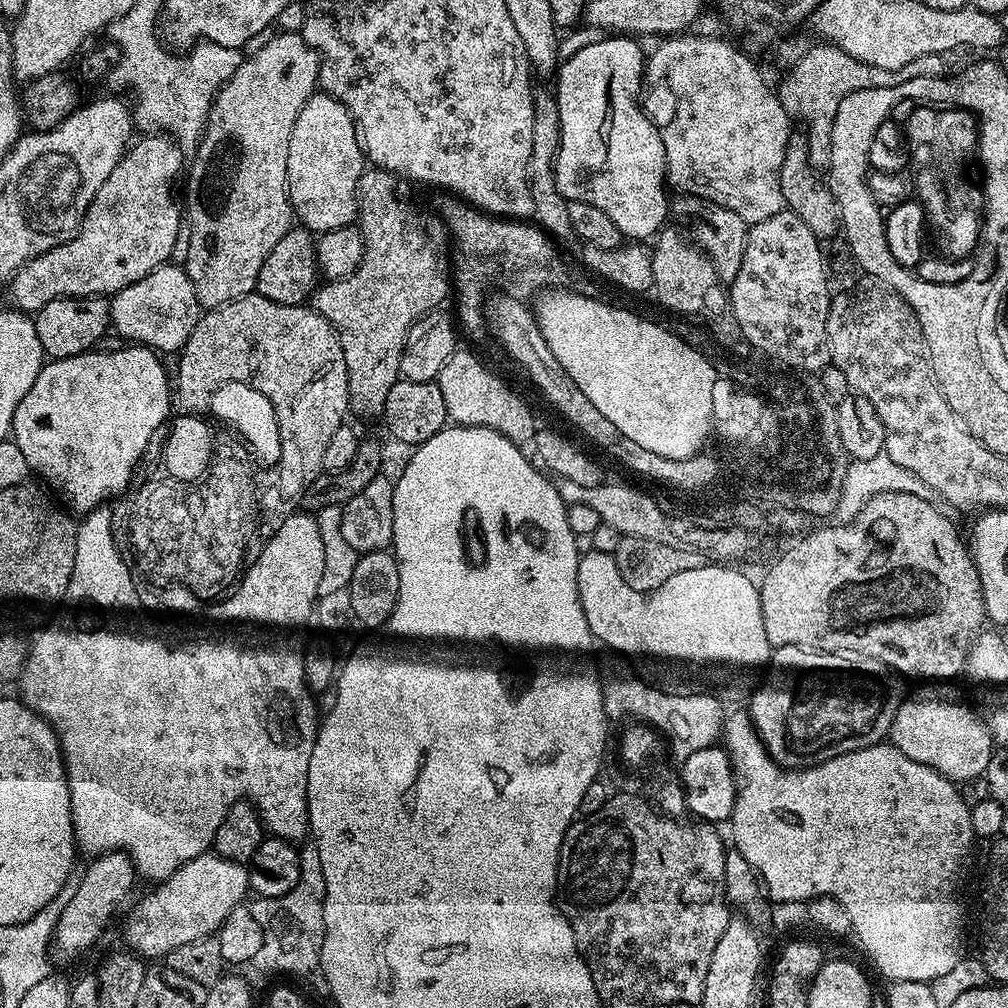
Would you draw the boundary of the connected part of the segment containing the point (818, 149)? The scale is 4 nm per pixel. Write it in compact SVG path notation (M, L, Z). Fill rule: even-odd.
M816 42L811 45L809 52L803 55L796 66L783 73L784 81L781 82L780 88L778 84L780 104L793 121L804 120L803 127L806 129L808 138L810 162L816 169L824 170L827 169L832 153L830 134L834 126L834 114L838 114L838 102L846 98L846 94L854 94L854 90L894 86L910 78L943 76L946 72L944 60L943 55L923 56L914 58L914 62L906 62L906 66L898 70L882 70L873 64L858 62L858 58L852 58L850 54L846 54L846 50L834 44Z

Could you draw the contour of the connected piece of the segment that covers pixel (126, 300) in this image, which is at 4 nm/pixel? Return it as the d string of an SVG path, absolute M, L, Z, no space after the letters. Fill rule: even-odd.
M172 263L146 274L146 278L126 286L110 300L110 324L114 332L133 345L150 348L160 354L179 353L201 315L202 309L191 278L183 267Z

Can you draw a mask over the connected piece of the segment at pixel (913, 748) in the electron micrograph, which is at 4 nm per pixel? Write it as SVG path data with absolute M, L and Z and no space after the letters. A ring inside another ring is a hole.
M924 686L921 692L911 693L910 698L900 703L894 714L890 743L902 750L906 758L914 758L914 762L922 762L922 766L930 766L938 774L942 774L947 780L963 782L973 780L984 775L986 766L990 766L990 758L994 751L992 731L988 729L985 717L979 716L974 709L962 701L956 700L954 693L948 686Z

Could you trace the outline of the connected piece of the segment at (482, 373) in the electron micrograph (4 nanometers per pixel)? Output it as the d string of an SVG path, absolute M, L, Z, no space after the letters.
M457 350L446 366L442 366L438 383L449 421L470 428L489 428L521 446L527 445L536 435L538 423L527 402L506 381L499 380L474 353Z

